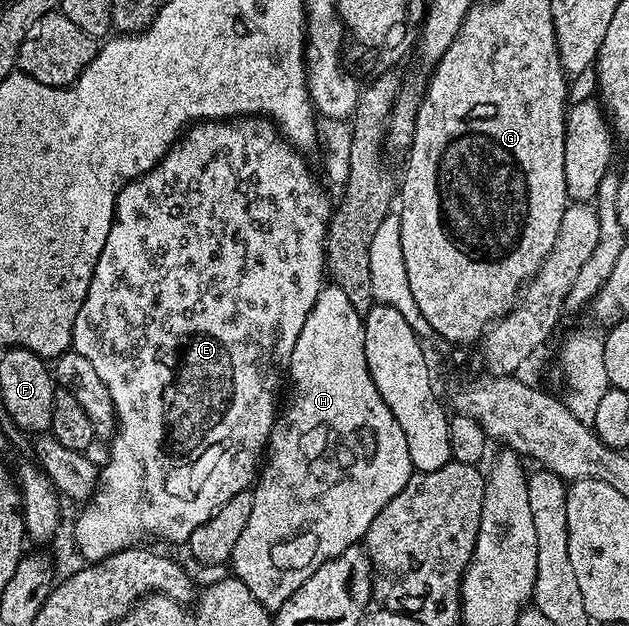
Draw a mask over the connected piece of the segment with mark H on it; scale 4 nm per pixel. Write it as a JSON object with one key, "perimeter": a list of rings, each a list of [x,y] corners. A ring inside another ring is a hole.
{"perimeter":[[[325,286],[322,287],[321,292],[317,295],[317,301],[311,310],[311,314],[307,314],[307,322],[303,322],[303,330],[299,330],[299,338],[295,342],[295,346],[288,353],[289,380],[293,383],[289,388],[289,401],[286,402],[285,409],[283,409],[282,412],[280,409],[279,415],[273,421],[273,429],[269,435],[269,443],[267,445],[267,459],[264,461],[263,467],[259,472],[259,479],[252,489],[253,501],[251,502],[251,518],[247,518],[247,527],[243,529],[243,534],[239,534],[239,542],[235,542],[235,550],[233,551],[231,561],[231,567],[233,567],[231,568],[232,575],[241,580],[243,586],[247,586],[247,590],[251,590],[251,594],[255,596],[257,601],[261,603],[264,608],[276,610],[279,606],[283,606],[283,602],[287,602],[287,598],[291,598],[291,594],[295,594],[295,590],[299,590],[299,586],[303,586],[303,582],[307,582],[307,578],[311,578],[311,574],[315,574],[315,570],[319,570],[319,566],[323,566],[323,562],[327,562],[331,558],[343,554],[343,550],[360,545],[365,539],[371,522],[375,522],[375,514],[379,514],[379,510],[383,510],[383,506],[394,503],[399,494],[399,490],[403,490],[403,486],[407,486],[407,482],[413,476],[414,468],[407,450],[407,439],[403,436],[403,429],[395,420],[395,415],[388,409],[387,403],[380,397],[379,391],[375,388],[375,382],[372,381],[371,374],[368,372],[367,358],[364,356],[364,328],[363,317],[355,310],[355,306],[351,306],[351,301],[347,298],[347,294],[343,294],[343,290],[339,290],[338,288]]]}

